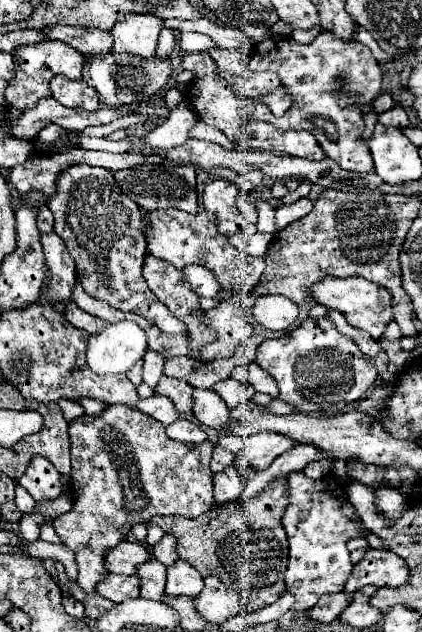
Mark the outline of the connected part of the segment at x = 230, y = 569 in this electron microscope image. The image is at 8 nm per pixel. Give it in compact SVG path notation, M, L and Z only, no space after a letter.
M286 479L274 481L270 487L266 487L260 495L246 499L246 501L230 501L224 505L218 505L204 515L196 519L186 519L186 517L154 517L152 523L160 525L168 535L176 539L176 551L178 557L186 563L190 563L202 577L216 575L222 579L228 587L236 589L242 597L242 611L252 613L262 605L270 605L278 601L286 593L284 585L284 571L286 571L286 561L288 561L288 543L286 543L286 533L282 527L282 513L286 509Z

